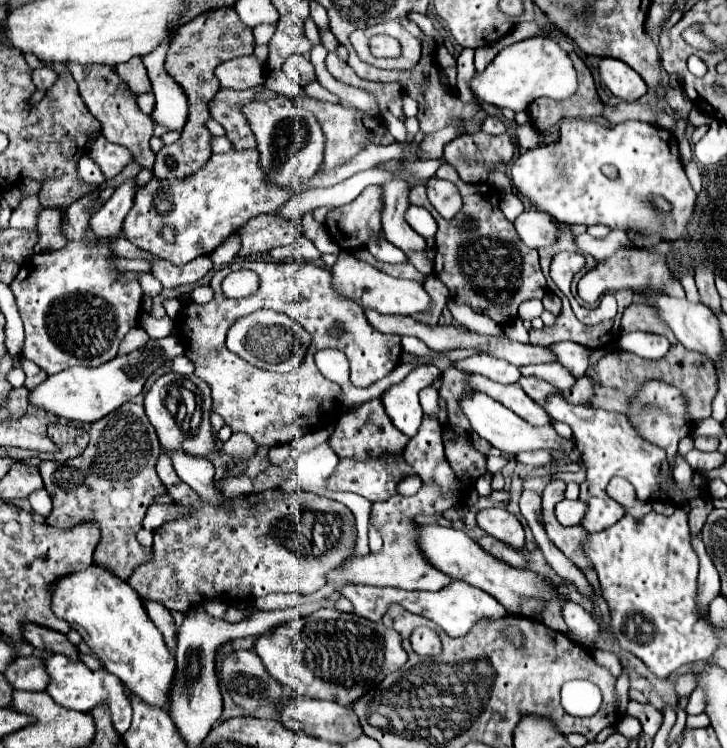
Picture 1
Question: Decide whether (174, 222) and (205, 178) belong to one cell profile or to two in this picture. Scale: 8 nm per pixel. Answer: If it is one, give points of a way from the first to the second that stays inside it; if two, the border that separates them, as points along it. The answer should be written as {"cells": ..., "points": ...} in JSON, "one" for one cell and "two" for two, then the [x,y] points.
{"cells":"one","points":[[196,197]]}

